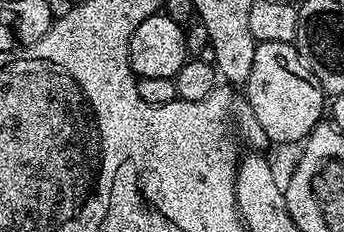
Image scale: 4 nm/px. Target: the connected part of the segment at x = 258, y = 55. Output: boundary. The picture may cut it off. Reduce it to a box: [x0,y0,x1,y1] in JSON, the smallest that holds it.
[246,42,326,144]

